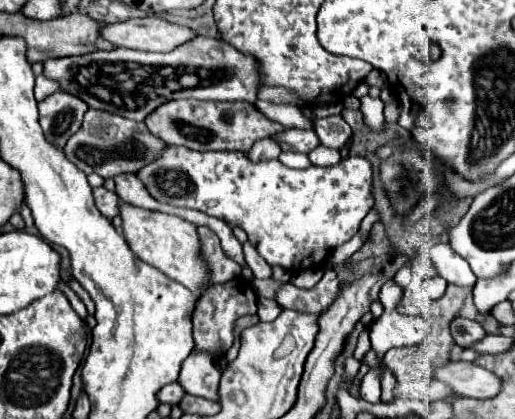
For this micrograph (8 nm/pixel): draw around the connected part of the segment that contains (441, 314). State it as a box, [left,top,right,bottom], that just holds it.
[399,284,471,344]

